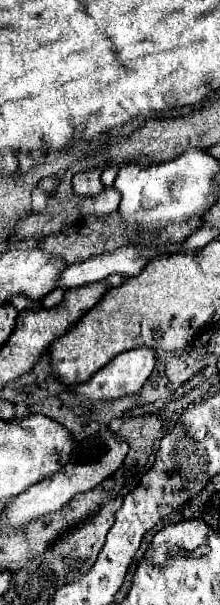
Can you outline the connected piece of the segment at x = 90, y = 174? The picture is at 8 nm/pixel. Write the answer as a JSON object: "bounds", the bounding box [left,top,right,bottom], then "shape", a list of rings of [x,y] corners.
{"bounds":[74,170,104,196],"shape":[[[88,170],[88,172],[80,172],[74,176],[74,192],[80,192],[84,196],[94,196],[100,194],[104,190],[104,184],[100,180],[102,170]]]}

